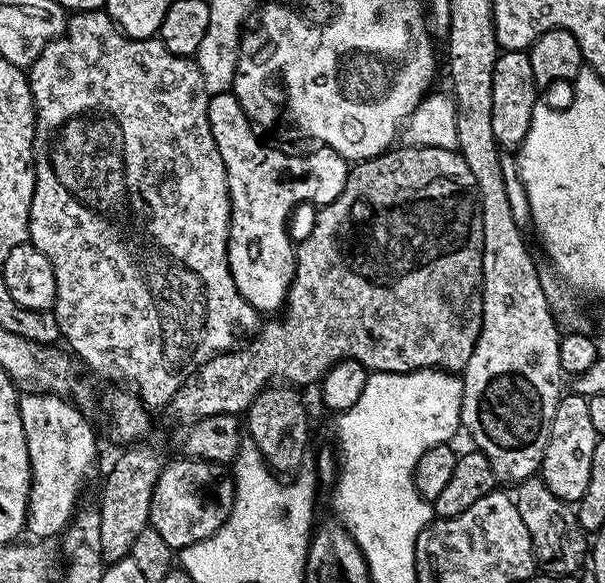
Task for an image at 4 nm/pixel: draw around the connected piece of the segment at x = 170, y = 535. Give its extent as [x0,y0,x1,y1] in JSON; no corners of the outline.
[150,457,235,549]

